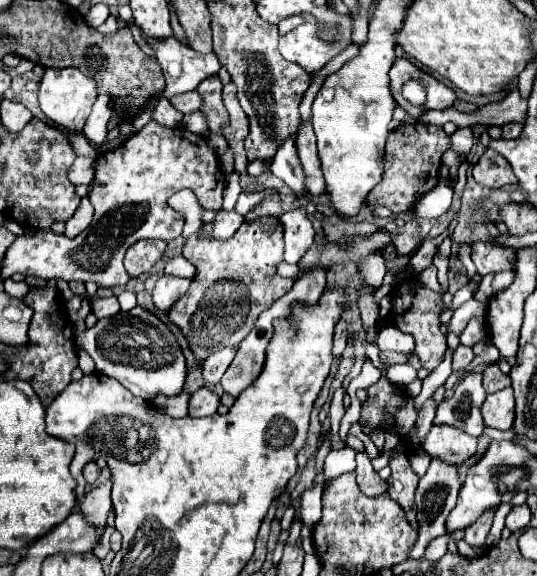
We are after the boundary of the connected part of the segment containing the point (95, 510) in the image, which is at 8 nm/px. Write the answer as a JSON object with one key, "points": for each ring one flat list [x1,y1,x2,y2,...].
{"points":[[109,477,103,485,93,487,81,501,81,511,87,515,87,519,99,527,105,525,107,515,111,511,111,485,113,477]]}

